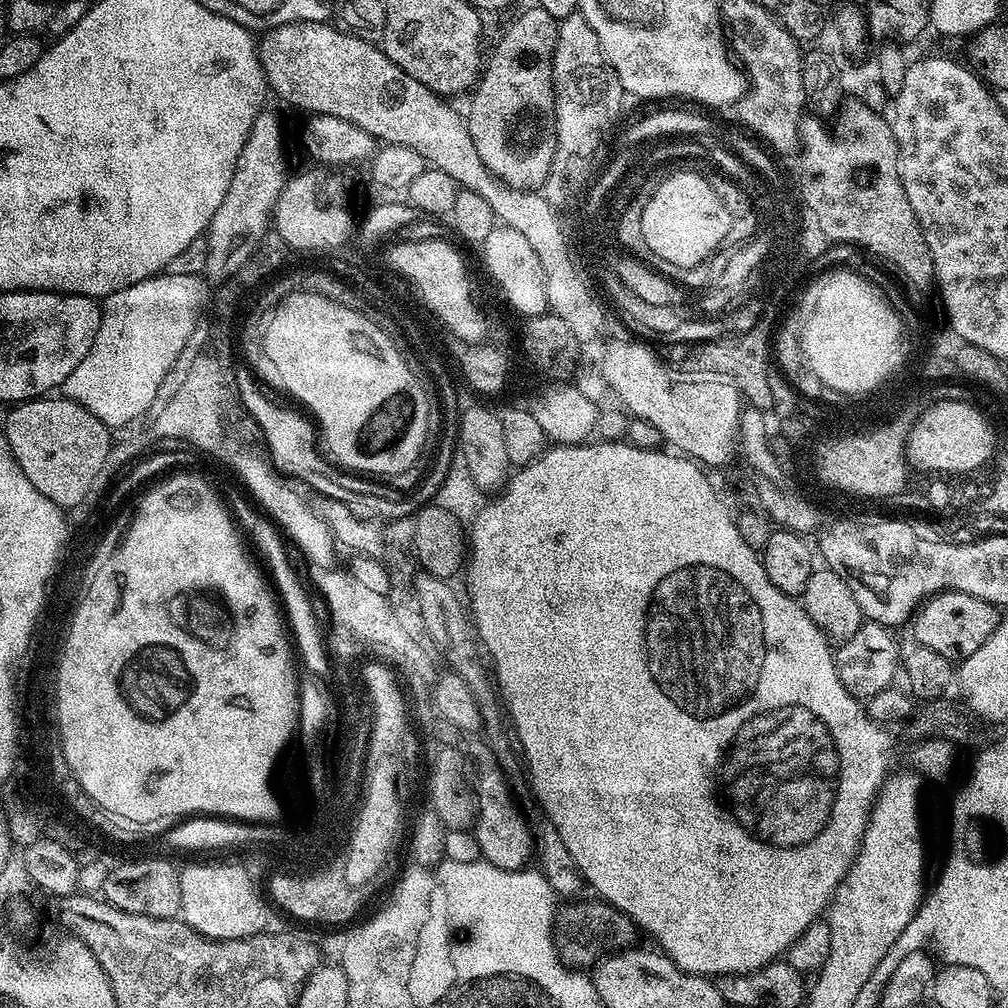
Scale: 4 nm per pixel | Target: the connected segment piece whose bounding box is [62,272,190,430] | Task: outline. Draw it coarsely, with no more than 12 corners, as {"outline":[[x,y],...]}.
{"outline":[[186,277],[103,301],[62,392],[109,430],[152,400],[180,351]]}

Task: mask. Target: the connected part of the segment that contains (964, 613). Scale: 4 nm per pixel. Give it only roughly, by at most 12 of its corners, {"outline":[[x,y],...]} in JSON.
{"outline":[[937,592],[910,632],[951,662],[974,654],[998,623],[997,605]]}

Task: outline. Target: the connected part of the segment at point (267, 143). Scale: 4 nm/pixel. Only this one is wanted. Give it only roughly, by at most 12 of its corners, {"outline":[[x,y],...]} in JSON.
{"outline":[[261,111],[208,224],[217,282],[270,230],[289,179],[280,124]]}

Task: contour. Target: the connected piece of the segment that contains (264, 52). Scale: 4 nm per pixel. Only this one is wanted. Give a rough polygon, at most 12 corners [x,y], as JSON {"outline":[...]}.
{"outline":[[325,22],[259,37],[273,97],[333,116],[490,202],[542,262],[588,296],[551,203],[507,188],[468,121],[383,47]]}

